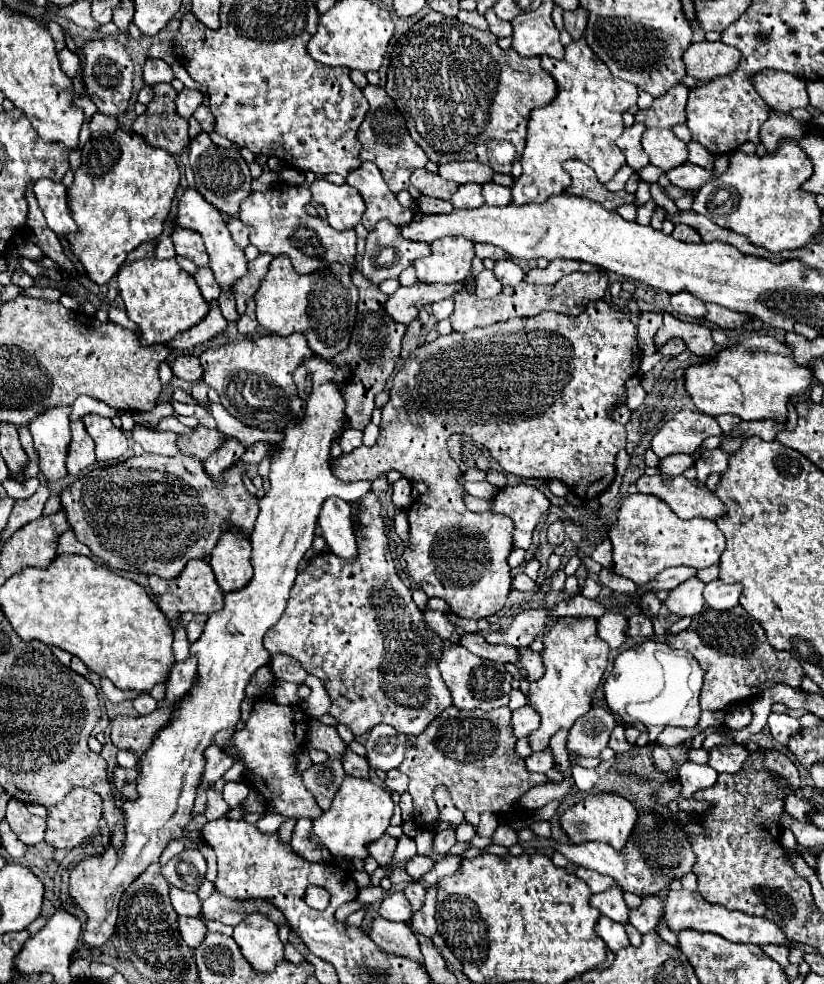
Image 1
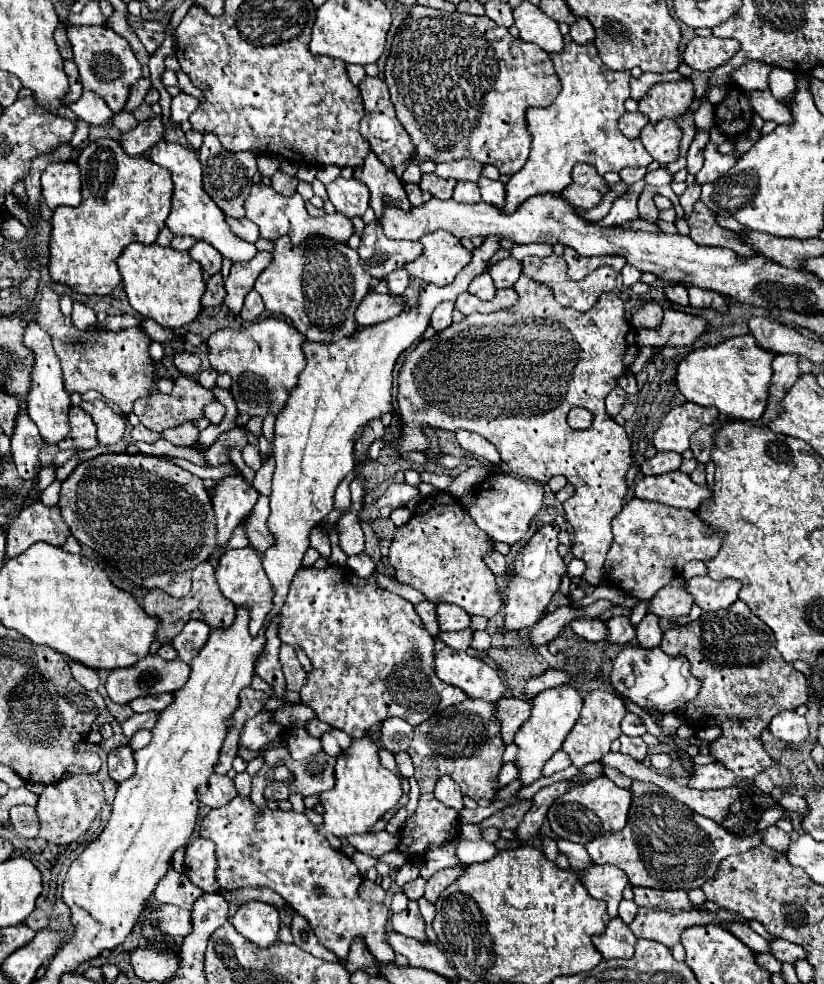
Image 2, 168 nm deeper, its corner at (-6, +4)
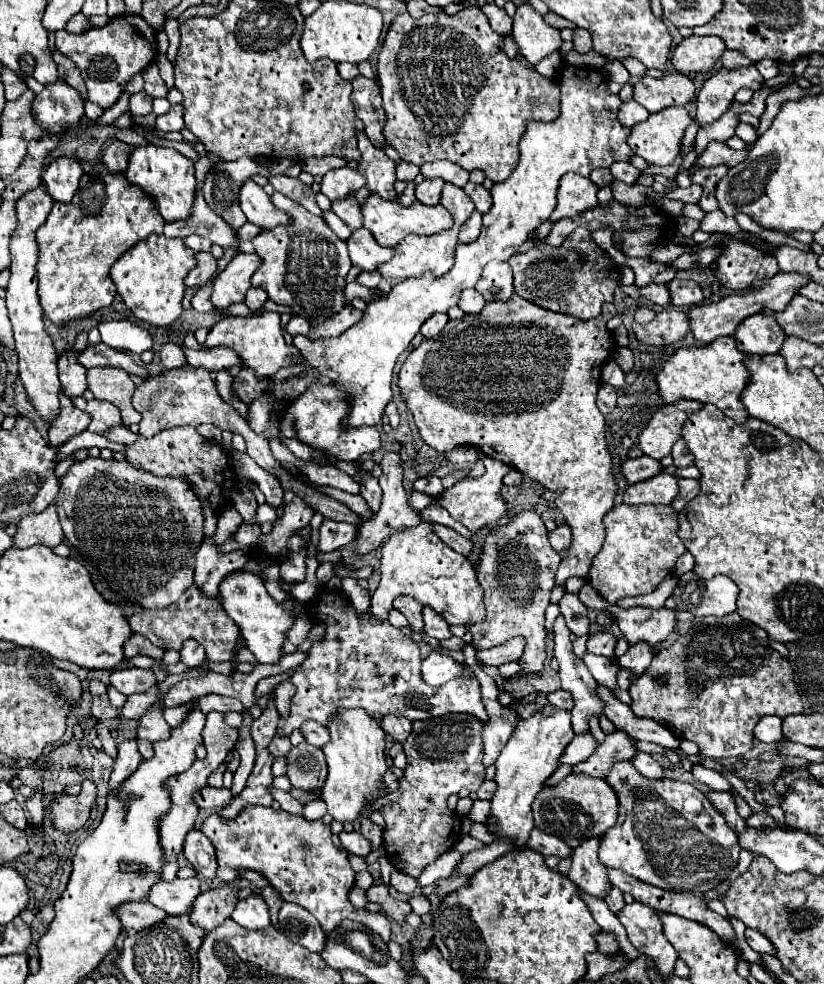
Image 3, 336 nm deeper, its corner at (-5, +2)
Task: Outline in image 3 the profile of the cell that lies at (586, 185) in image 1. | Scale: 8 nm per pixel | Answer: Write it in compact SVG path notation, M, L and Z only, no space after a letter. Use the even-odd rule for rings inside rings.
M566 173L560 179L558 205L550 221L556 223L562 217L576 217L588 209L594 209L598 205L596 193L598 193L598 187L588 177L582 177L578 173Z

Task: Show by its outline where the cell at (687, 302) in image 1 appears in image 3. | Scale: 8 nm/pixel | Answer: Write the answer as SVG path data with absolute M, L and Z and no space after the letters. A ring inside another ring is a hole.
M648 285L644 289L640 289L640 293L650 299L652 303L660 305L660 307L670 307L670 289L668 285Z

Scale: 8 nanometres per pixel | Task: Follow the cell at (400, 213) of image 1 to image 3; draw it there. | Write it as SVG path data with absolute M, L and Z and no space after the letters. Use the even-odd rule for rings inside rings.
M358 133L358 149L360 149L360 165L362 175L366 177L366 187L370 193L378 193L382 199L398 199L394 189L396 183L396 163L386 157L384 151L378 151L364 133Z

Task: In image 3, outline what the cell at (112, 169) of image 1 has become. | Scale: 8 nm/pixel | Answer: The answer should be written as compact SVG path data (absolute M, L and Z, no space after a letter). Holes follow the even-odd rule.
M96 161L88 173L82 175L80 187L74 193L74 199L70 203L54 203L46 223L36 231L38 239L38 295L42 301L42 309L58 325L64 325L66 321L74 317L88 315L92 311L98 311L102 307L108 307L114 301L116 295L116 285L110 279L110 267L114 261L134 247L138 241L150 237L150 235L162 235L164 229L164 219L158 213L156 201L142 191L142 187L132 185L122 171L112 173L102 161Z

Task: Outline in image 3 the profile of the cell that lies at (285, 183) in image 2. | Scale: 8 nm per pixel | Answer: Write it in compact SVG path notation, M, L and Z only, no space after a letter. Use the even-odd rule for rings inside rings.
M274 193L272 201L278 209L286 211L294 223L290 223L290 227L276 227L274 231L260 231L252 241L256 253L262 257L262 265L252 275L252 285L266 289L274 303L290 307L294 315L302 315L310 323L320 325L346 307L344 287L348 269L352 267L346 241L338 239L322 217L312 215L282 193Z

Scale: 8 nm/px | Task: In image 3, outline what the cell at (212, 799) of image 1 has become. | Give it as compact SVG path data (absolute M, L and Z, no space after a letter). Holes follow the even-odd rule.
M206 785L206 787L198 789L198 791L194 791L192 799L194 799L194 803L198 807L204 807L204 809L222 809L222 807L226 807L234 799L234 795L226 787L216 789L216 787Z

